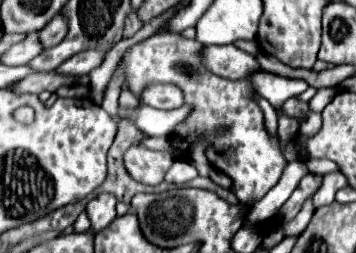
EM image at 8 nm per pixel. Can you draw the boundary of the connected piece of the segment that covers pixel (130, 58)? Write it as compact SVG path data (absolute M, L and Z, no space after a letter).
M154 34L132 48L126 50L126 80L130 82L130 90L138 94L136 86L148 82L164 82L174 84L184 94L184 104L192 108L188 118L178 124L168 136L174 152L154 152L142 146L130 146L124 154L124 168L136 182L156 186L164 180L164 172L172 166L176 158L188 158L192 148L200 142L206 144L206 158L218 172L226 174L232 180L230 190L236 198L252 206L256 200L266 196L266 192L280 180L284 166L288 164L277 150L275 137L270 137L264 130L264 114L256 102L256 88L246 80L224 80L214 76L200 62L200 50L204 44L198 40L188 40L182 34Z

